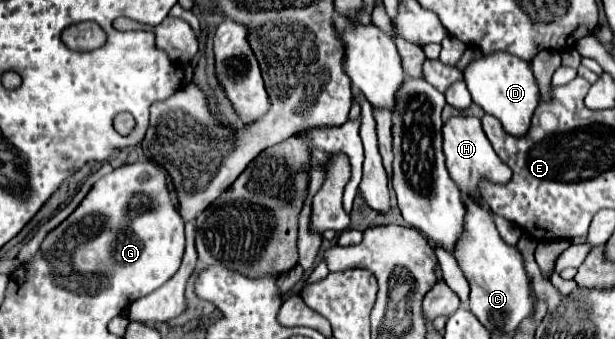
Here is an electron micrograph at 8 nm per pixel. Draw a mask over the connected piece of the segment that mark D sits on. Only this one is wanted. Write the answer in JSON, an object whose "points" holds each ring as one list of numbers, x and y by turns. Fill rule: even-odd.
{"points":[[502,51,484,55,482,59,472,61,466,67,464,83,472,95,472,101,480,105,488,115,494,115,502,123,506,133,514,137,524,137,528,133,532,115,540,103,540,91,528,63]]}

